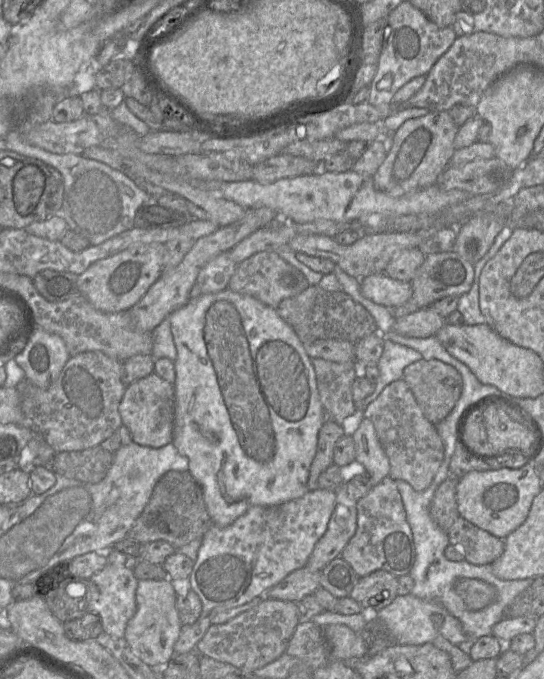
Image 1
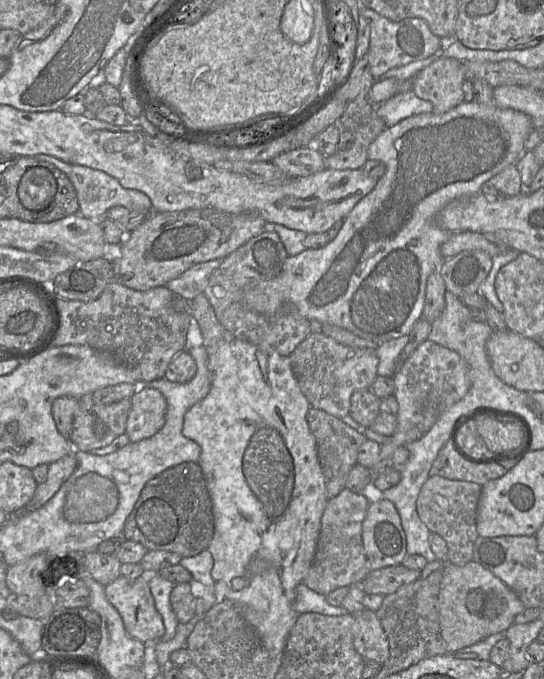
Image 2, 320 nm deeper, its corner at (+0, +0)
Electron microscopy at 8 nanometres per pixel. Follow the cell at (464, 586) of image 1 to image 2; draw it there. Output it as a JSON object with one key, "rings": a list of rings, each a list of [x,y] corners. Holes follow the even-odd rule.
{"rings":[[[473,560],[464,565],[445,562],[442,571],[438,605],[446,653],[459,651],[492,634],[504,633],[514,624],[515,616],[526,609],[512,589],[490,570]]]}

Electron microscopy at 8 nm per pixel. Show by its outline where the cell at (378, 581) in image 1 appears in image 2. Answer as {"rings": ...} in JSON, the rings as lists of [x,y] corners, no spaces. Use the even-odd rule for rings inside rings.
{"rings":[[[402,564],[371,570],[360,582],[366,594],[388,595],[420,578],[421,571]]]}

